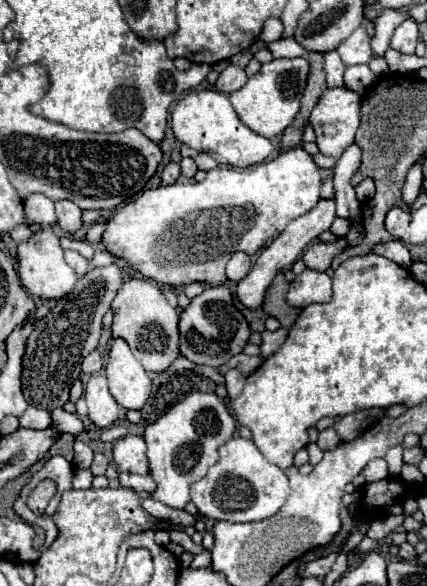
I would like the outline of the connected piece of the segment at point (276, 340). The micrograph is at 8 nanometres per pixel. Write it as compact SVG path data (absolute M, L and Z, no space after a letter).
M278 329L278 331L274 331L274 333L264 331L264 333L262 333L262 347L260 347L262 357L272 355L272 353L286 341L286 335L288 335L286 329Z

